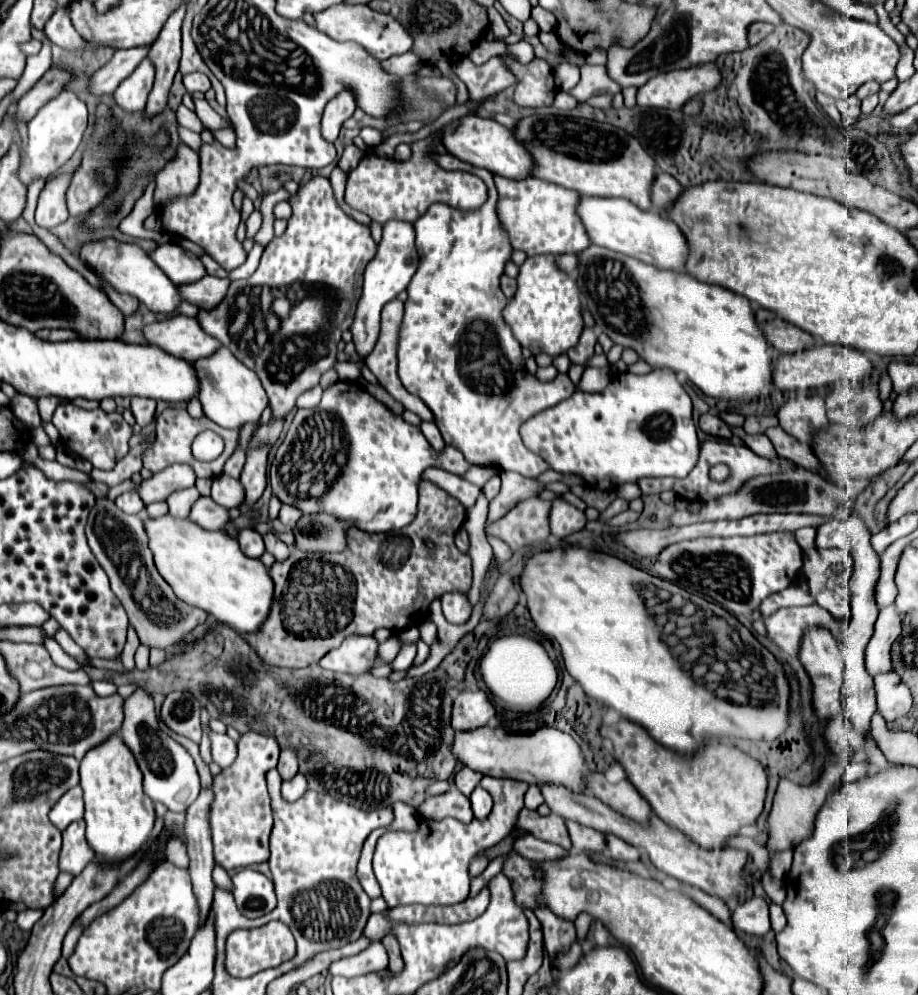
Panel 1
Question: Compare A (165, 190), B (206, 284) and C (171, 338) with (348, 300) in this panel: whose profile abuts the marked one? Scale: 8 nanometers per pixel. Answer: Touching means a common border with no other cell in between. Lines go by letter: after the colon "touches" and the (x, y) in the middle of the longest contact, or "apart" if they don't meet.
A: apart
B: touches (220, 302)
C: touches (206, 332)

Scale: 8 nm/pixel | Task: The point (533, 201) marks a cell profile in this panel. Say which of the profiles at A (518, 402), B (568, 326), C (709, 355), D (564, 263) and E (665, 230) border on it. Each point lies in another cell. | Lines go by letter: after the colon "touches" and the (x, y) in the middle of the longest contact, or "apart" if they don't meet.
A: touches (497, 213)
B: touches (542, 254)
C: touches (583, 249)
D: touches (565, 253)
E: touches (581, 221)

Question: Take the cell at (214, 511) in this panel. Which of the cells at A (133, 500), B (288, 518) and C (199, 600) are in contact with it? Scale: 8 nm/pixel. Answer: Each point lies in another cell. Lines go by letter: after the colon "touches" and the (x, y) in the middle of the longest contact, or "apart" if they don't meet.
A: apart
B: apart
C: touches (202, 526)

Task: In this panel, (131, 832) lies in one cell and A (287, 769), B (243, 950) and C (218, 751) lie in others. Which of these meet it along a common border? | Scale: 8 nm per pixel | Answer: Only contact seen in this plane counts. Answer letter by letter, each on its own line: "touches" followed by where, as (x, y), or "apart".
A: apart
B: apart
C: apart

